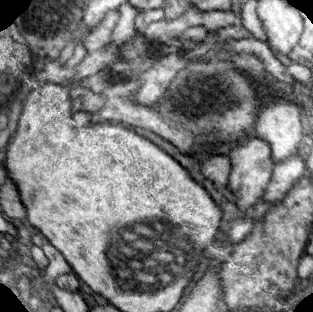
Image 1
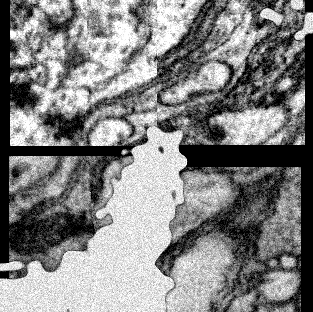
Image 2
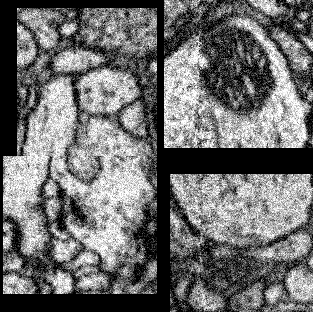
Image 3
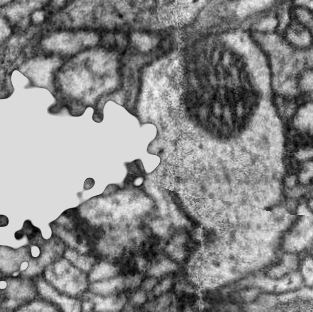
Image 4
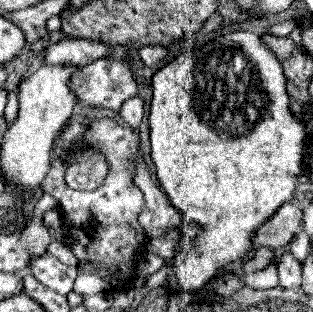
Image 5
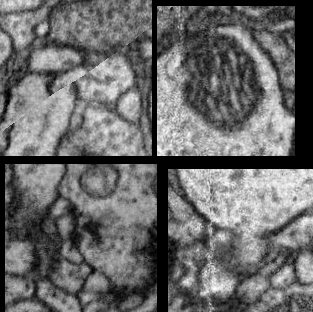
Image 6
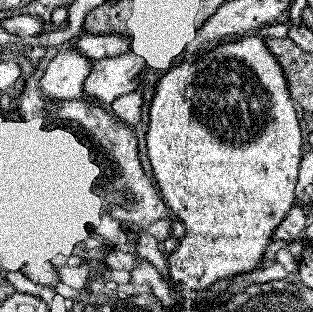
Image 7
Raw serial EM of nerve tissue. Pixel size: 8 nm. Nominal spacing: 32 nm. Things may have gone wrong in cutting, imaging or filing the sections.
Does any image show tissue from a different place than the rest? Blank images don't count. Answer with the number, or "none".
2

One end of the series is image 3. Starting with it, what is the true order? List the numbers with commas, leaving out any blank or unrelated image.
3, 6, 5, 4, 1, 7

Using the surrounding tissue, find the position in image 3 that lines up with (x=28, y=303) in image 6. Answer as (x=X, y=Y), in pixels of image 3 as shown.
(x=16, y=275)

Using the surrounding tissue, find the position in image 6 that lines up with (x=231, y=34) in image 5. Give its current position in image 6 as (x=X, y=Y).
(x=222, y=30)

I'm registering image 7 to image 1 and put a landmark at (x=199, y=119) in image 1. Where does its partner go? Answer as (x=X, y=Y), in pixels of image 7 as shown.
(x=101, y=148)

